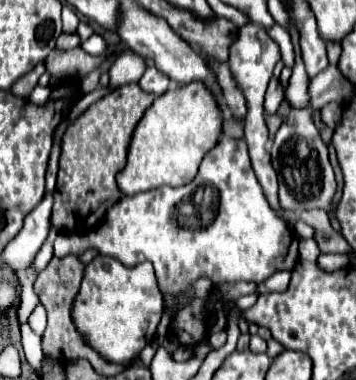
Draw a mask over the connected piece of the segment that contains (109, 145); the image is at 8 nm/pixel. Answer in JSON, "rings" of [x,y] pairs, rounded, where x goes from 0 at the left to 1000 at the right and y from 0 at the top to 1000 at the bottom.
{"rings":[[[385,218],[346,224],[334,234],[317,234],[306,250],[261,271],[177,355],[171,376],[171,418],[166,418],[166,471],[154,492],[154,545],[143,582],[154,597],[138,611],[135,626],[104,666],[90,697],[67,713],[45,713],[53,734],[53,797],[48,797],[48,839],[53,850],[70,850],[98,803],[110,797],[110,782],[93,761],[107,721],[132,703],[149,674],[149,645],[160,613],[188,608],[244,608],[244,597],[267,597],[278,576],[295,566],[295,524],[312,534],[340,524],[340,503],[329,503],[323,461],[351,434],[357,387],[368,371],[368,350],[385,329],[385,318],[402,308],[407,287],[430,271],[435,250],[407,245]]]}

